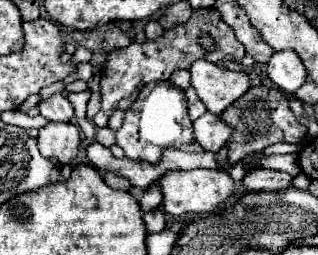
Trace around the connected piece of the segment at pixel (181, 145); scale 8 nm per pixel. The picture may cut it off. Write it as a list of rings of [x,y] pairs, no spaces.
[[[152,82],[144,86],[136,102],[126,110],[122,128],[114,134],[116,144],[124,150],[130,160],[146,160],[156,164],[166,148],[178,148],[182,152],[204,152],[192,142],[192,120],[186,110],[184,90],[170,82]]]

